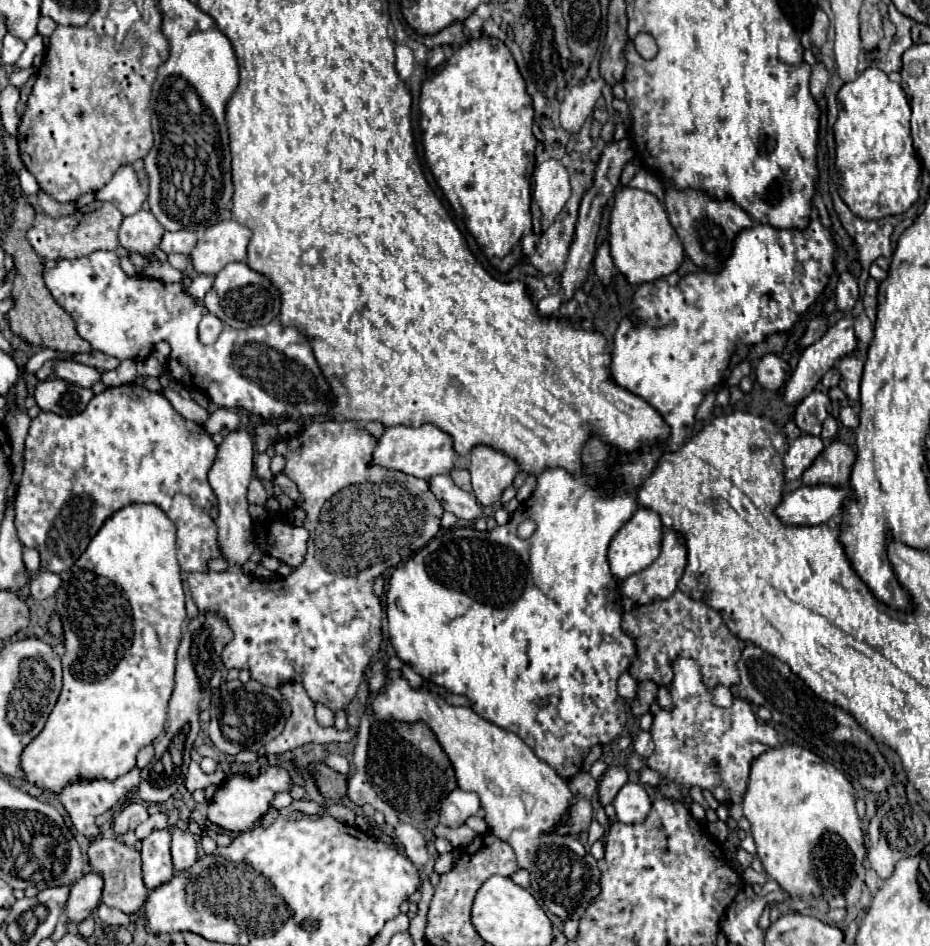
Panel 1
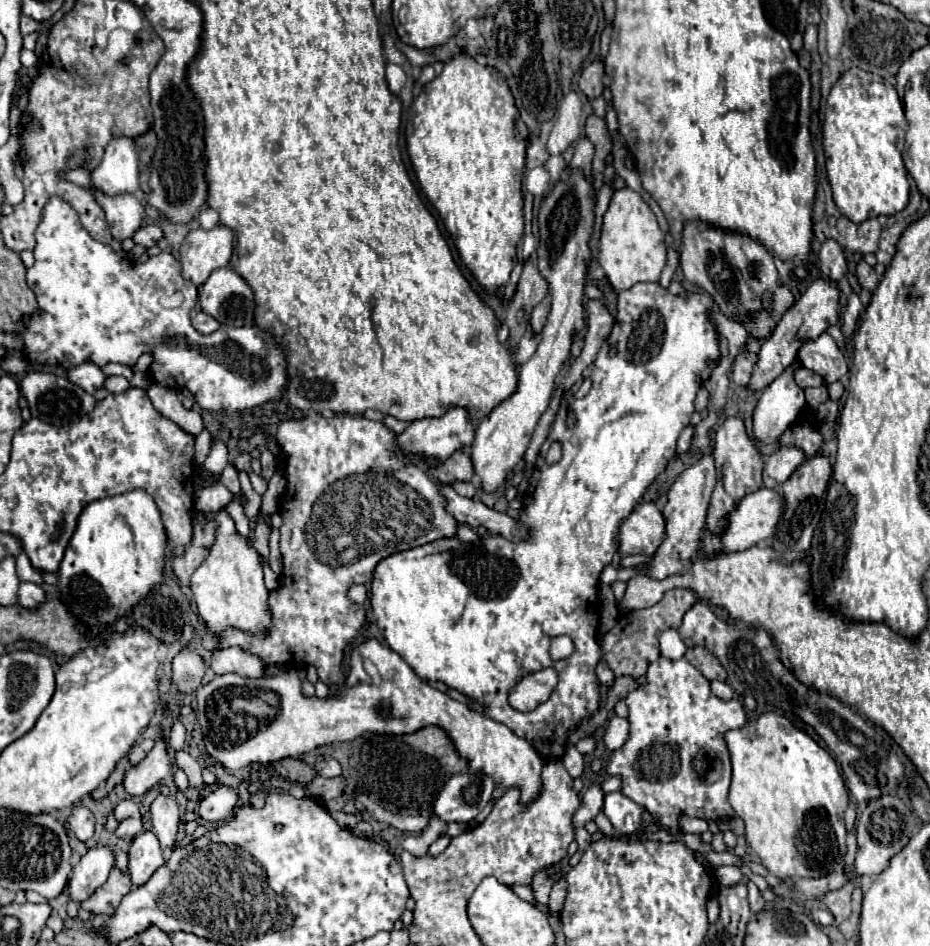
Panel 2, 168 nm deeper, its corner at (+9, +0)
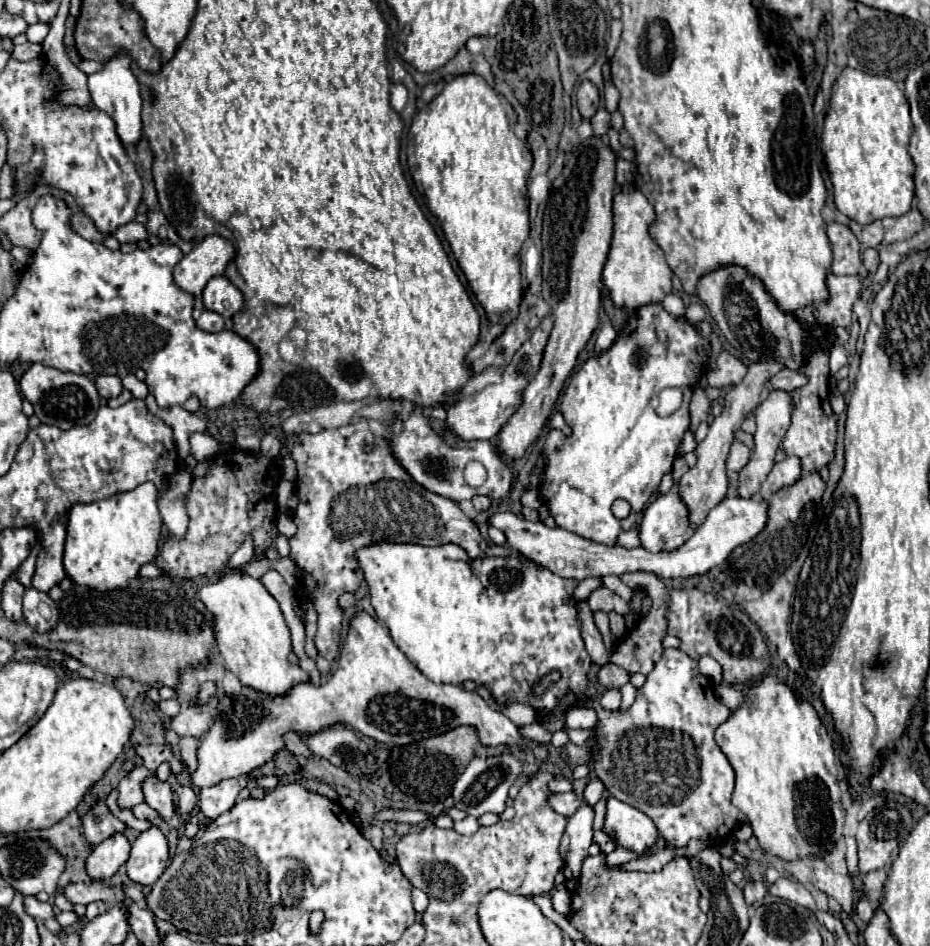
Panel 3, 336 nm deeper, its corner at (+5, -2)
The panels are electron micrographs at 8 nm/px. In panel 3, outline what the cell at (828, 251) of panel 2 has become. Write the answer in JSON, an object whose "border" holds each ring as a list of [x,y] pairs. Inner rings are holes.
{"border":[[[829,222],[827,236],[833,250],[833,266],[831,266],[833,274],[839,276],[859,274],[863,262],[861,262],[861,244],[855,238],[855,234],[839,222]]]}

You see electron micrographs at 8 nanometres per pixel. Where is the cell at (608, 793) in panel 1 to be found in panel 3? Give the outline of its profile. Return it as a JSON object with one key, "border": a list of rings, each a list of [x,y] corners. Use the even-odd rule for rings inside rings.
{"border":[[[581,804],[579,810],[569,816],[565,834],[559,844],[559,854],[567,868],[571,868],[577,876],[577,872],[583,866],[583,860],[587,858],[587,850],[591,846],[593,836],[593,808],[589,804]]]}

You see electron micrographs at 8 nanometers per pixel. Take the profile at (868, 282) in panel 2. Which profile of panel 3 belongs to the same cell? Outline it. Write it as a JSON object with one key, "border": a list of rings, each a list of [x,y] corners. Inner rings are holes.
{"border":[[[867,248],[863,252],[863,266],[869,270],[869,272],[875,272],[877,266],[879,266],[879,252],[875,248]]]}

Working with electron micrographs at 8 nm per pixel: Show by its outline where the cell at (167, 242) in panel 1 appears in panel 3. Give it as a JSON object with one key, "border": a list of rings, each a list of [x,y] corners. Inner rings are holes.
{"border":[[[131,222],[131,224],[125,224],[123,228],[117,228],[111,236],[115,236],[121,244],[123,242],[139,242],[139,240],[147,240],[147,230],[143,224]]]}

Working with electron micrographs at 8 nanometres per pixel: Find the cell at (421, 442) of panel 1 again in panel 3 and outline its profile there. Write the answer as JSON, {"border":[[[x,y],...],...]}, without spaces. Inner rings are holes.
{"border":[[[547,316],[537,326],[533,336],[515,352],[513,360],[505,368],[503,380],[499,384],[491,384],[483,392],[479,392],[477,396],[463,398],[459,404],[455,404],[447,410],[447,426],[459,438],[463,438],[463,440],[489,440],[489,438],[495,438],[499,434],[499,430],[503,428],[503,424],[521,408],[521,392],[525,390],[525,386],[537,374],[537,368],[541,364],[543,350],[545,350],[545,344],[549,340],[551,328],[553,328],[553,316]]]}

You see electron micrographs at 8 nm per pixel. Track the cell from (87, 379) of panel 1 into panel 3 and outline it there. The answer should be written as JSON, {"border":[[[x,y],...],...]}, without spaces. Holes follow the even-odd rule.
{"border":[[[99,376],[95,380],[97,388],[99,388],[99,394],[103,398],[117,398],[121,392],[123,392],[123,386],[121,386],[121,378],[119,376]]]}

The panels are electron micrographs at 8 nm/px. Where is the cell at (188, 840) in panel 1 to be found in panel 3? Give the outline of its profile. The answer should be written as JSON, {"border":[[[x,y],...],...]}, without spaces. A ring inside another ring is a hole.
{"border":[[[155,774],[145,778],[143,782],[143,794],[145,794],[145,802],[155,808],[159,812],[161,818],[169,820],[175,814],[175,806],[173,806],[173,790],[169,782],[161,782]]]}

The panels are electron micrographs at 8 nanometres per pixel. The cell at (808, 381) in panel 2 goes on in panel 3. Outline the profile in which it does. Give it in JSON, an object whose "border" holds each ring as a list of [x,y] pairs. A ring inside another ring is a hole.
{"border":[[[783,368],[783,370],[779,370],[779,372],[767,382],[767,390],[769,390],[769,392],[773,392],[773,390],[785,390],[785,392],[791,392],[791,390],[803,386],[805,382],[807,382],[807,378],[805,378],[801,372]]]}

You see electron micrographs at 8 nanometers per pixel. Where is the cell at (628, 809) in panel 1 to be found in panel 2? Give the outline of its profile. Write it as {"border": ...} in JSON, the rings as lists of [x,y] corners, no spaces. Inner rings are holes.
{"border":[[[611,792],[605,796],[603,814],[609,818],[613,828],[621,834],[631,834],[641,824],[641,806],[635,804],[631,798],[623,796],[621,792]]]}

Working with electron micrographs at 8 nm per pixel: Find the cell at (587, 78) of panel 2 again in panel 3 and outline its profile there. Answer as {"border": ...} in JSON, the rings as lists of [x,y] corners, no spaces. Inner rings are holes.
{"border":[[[585,80],[581,82],[579,90],[577,90],[577,104],[579,104],[579,112],[583,116],[583,120],[589,120],[597,108],[599,108],[599,90],[593,82]]]}

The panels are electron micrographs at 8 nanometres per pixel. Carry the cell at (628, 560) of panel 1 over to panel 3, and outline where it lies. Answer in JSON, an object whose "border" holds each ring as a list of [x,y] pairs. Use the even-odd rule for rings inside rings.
{"border":[[[689,456],[677,458],[673,464],[673,478],[677,478],[677,490],[669,490],[665,496],[659,496],[655,502],[651,502],[643,514],[641,526],[639,526],[639,538],[641,538],[641,546],[649,552],[671,552],[679,546],[683,546],[695,532],[695,528],[691,528],[689,522],[689,512],[687,512],[687,504],[683,504],[681,496],[679,496],[679,478],[689,470]]]}

